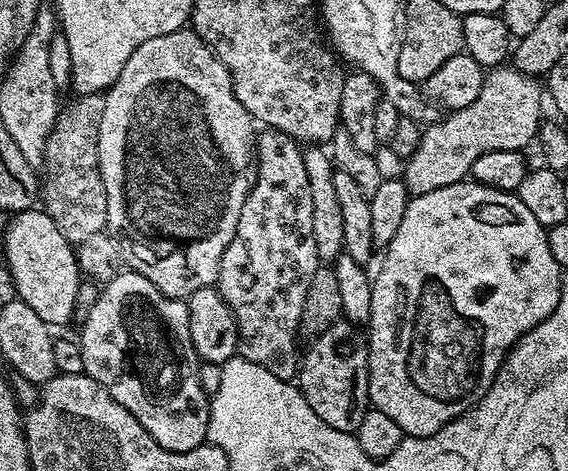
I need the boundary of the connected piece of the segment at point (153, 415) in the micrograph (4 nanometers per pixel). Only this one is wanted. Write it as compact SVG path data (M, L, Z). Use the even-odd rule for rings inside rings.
M121 271L114 279L103 282L98 299L90 307L88 314L82 318L81 325L84 326L80 329L78 340L82 347L84 374L98 382L106 391L110 391L110 395L114 400L122 403L122 407L126 407L126 411L130 411L134 415L134 419L138 419L138 423L142 423L142 427L146 427L146 431L150 431L150 435L154 435L154 443L158 443L166 451L181 453L182 451L194 451L194 447L203 445L208 441L208 406L210 397L209 394L202 391L200 380L198 379L198 371L202 362L196 356L190 339L190 315L188 314L187 300L179 297L168 297L162 291L158 291L158 287L154 287L154 283L150 283L150 279L146 279L146 275L138 275L131 271Z

